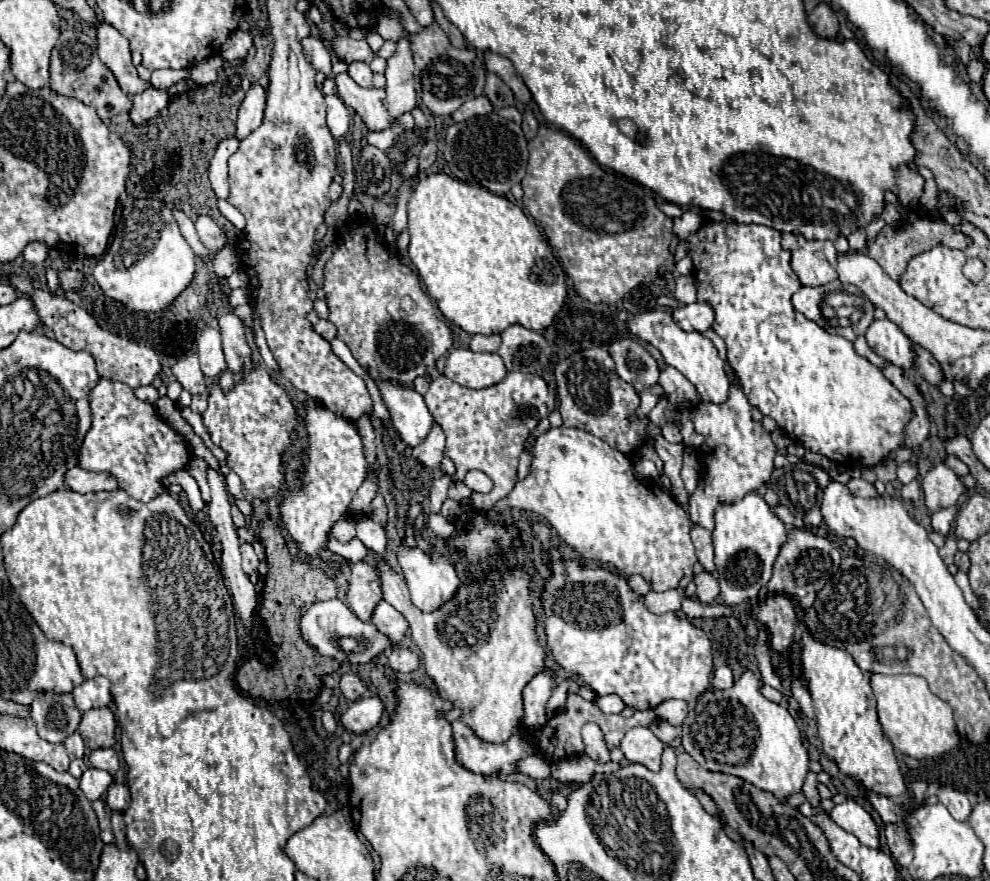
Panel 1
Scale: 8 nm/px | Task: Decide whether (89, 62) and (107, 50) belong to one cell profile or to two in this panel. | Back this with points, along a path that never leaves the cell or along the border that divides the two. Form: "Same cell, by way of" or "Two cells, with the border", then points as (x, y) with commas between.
Two cells, with the border (93, 33), (97, 40), (97, 51), (100, 60), (114, 73), (119, 87), (127, 95), (132, 95)

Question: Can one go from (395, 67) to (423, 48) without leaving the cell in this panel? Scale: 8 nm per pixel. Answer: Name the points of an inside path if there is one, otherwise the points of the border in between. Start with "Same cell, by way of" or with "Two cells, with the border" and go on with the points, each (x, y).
Two cells, with the border (397, 43), (398, 40), (402, 40), (402, 38), (408, 38), (408, 40), (410, 40), (415, 64), (413, 79), (419, 102)

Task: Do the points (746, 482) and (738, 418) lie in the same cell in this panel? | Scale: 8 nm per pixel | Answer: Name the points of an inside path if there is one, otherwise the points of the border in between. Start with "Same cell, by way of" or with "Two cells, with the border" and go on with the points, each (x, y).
Same cell, by way of (755, 480), (753, 469), (748, 439)

